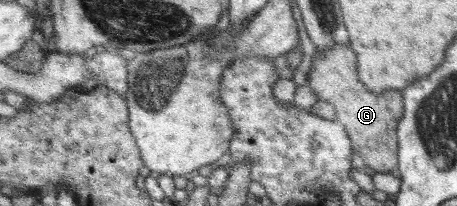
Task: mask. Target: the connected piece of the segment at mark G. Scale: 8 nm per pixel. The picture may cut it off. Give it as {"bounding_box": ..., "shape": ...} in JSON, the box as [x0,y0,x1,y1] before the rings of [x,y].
{"bounding_box":[307,46,405,179],"shape":[[[334,46],[330,50],[317,53],[307,74],[309,85],[319,99],[311,109],[319,117],[336,121],[348,129],[349,137],[353,140],[355,169],[373,168],[377,173],[386,172],[400,179],[397,127],[400,126],[402,114],[405,114],[402,96],[396,90],[384,94],[369,92],[360,79],[356,60],[354,52],[344,46]]]}

